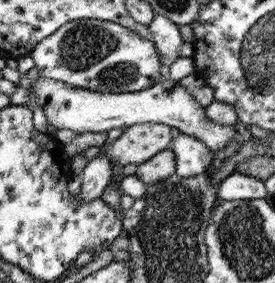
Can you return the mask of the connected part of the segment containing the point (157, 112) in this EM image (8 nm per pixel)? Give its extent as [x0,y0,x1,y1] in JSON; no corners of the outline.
[30,75,234,151]

